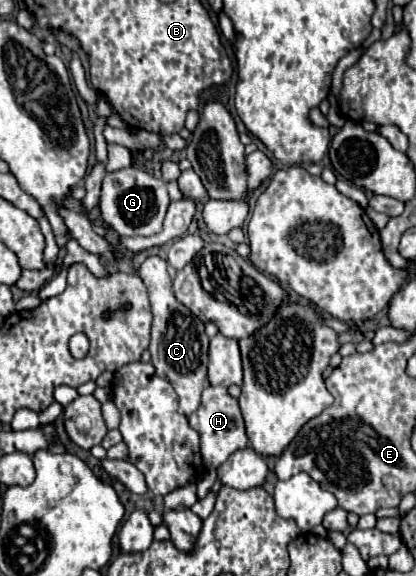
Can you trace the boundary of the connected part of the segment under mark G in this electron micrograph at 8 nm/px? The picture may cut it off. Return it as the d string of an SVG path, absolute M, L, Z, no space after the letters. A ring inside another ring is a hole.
M128 167L114 173L106 173L100 195L102 221L114 229L118 235L156 235L162 231L162 221L168 209L168 191L162 179L138 169Z

